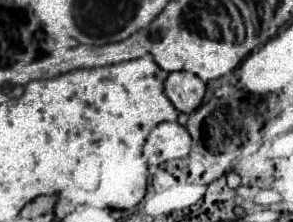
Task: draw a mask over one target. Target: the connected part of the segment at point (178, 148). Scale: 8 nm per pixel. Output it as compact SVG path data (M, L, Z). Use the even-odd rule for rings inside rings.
M174 123L156 125L146 141L146 161L150 165L162 165L170 159L186 157L190 153L190 133L186 127Z

